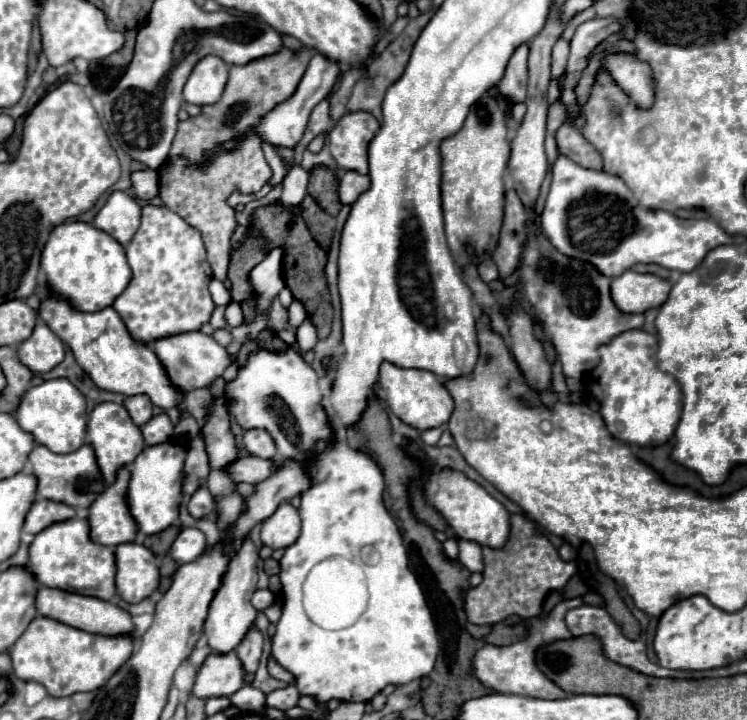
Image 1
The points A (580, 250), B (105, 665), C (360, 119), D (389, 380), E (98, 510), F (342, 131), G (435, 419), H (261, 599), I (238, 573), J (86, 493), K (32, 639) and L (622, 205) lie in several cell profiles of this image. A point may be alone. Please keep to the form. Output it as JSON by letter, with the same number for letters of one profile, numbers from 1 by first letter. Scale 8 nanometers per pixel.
{"A":1,"B":2,"C":3,"D":4,"E":5,"F":3,"G":4,"H":6,"I":7,"J":8,"K":2,"L":1}

